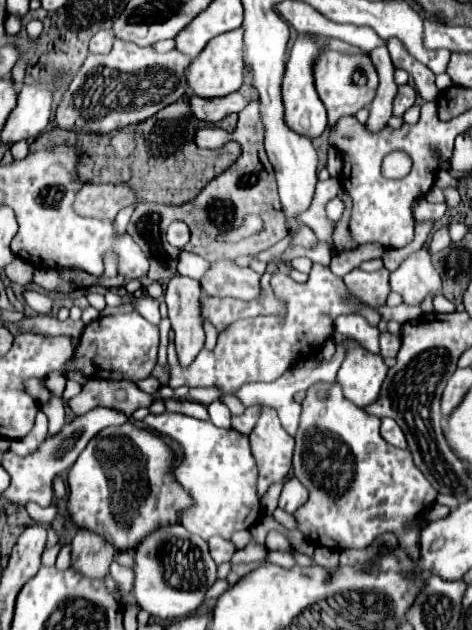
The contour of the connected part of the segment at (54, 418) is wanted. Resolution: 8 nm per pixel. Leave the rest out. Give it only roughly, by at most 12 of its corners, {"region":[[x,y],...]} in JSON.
{"region":[[50,394],[42,412],[50,420],[48,434],[60,434],[66,424],[64,400]]}

